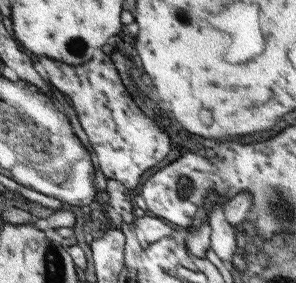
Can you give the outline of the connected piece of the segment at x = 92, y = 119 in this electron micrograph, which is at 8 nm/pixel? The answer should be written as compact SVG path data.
M96 50L89 63L79 66L67 65L46 56L38 56L37 59L47 71L50 84L71 98L73 108L79 112L79 124L87 132L97 164L107 179L118 180L128 189L139 186L141 176L169 154L171 144L169 136L155 126L157 122L138 107L117 66L111 62L111 56Z

